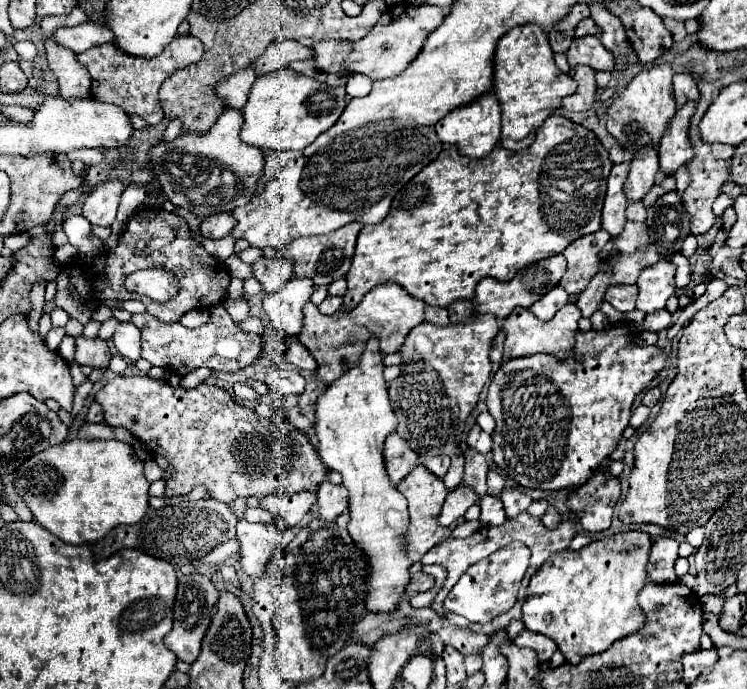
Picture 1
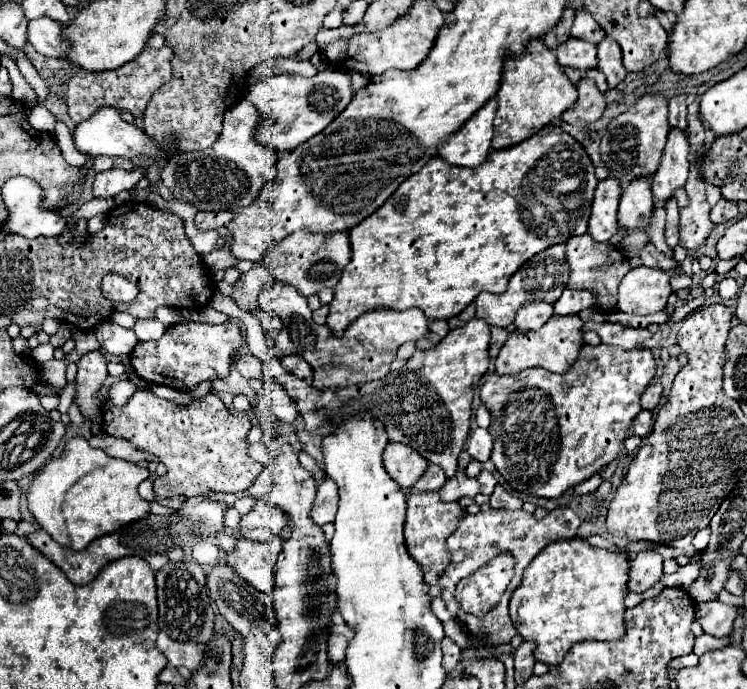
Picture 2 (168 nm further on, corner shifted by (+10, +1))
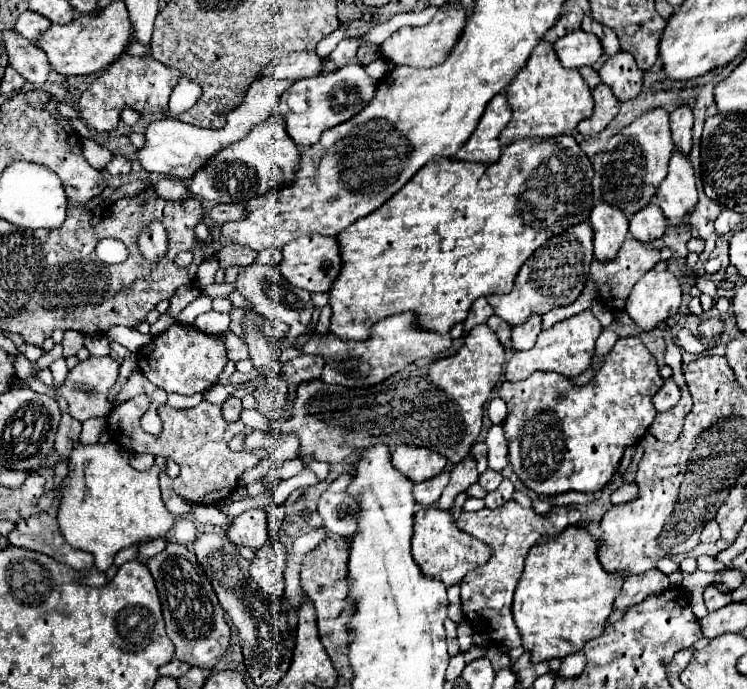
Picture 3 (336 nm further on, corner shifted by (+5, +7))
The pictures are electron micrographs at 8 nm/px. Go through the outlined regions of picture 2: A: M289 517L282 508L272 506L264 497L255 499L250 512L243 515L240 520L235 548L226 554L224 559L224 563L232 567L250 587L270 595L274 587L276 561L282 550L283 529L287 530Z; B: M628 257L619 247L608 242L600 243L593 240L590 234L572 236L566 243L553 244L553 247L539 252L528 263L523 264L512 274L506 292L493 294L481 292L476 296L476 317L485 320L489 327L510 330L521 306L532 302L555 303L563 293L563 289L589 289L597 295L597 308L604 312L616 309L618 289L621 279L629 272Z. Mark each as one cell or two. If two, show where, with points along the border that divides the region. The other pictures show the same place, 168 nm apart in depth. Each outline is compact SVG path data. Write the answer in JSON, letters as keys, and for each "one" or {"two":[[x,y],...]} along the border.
{"A":{"two":[[239,535],[242,534],[245,537],[256,540],[269,539],[278,534],[282,536]]},"B":{"two":[[565,243],[564,257],[565,263],[568,266],[566,286]]}}

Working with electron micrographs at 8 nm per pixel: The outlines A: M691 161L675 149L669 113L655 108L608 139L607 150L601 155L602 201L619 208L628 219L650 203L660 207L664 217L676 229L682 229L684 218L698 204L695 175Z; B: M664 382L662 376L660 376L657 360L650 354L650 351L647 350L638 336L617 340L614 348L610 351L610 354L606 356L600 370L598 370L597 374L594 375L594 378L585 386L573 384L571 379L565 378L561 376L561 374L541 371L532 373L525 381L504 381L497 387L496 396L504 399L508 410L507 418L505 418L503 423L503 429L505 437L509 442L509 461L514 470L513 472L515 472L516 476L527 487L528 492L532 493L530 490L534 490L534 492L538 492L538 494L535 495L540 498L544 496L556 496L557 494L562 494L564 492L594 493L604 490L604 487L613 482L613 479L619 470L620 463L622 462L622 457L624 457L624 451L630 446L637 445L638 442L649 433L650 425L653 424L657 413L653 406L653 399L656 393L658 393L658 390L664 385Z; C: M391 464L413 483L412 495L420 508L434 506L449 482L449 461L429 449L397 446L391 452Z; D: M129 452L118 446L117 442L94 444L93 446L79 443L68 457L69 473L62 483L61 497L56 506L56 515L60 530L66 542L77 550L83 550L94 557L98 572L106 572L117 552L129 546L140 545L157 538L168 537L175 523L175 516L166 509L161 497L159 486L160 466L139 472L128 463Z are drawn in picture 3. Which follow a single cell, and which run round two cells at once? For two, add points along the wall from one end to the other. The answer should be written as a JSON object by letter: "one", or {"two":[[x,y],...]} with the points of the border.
{"A":{"two":[[675,149],[669,157],[667,174],[661,181],[656,195],[652,199],[653,202]]},"B":"one","C":{"two":[[448,468],[424,481],[413,483]]},"D":"one"}

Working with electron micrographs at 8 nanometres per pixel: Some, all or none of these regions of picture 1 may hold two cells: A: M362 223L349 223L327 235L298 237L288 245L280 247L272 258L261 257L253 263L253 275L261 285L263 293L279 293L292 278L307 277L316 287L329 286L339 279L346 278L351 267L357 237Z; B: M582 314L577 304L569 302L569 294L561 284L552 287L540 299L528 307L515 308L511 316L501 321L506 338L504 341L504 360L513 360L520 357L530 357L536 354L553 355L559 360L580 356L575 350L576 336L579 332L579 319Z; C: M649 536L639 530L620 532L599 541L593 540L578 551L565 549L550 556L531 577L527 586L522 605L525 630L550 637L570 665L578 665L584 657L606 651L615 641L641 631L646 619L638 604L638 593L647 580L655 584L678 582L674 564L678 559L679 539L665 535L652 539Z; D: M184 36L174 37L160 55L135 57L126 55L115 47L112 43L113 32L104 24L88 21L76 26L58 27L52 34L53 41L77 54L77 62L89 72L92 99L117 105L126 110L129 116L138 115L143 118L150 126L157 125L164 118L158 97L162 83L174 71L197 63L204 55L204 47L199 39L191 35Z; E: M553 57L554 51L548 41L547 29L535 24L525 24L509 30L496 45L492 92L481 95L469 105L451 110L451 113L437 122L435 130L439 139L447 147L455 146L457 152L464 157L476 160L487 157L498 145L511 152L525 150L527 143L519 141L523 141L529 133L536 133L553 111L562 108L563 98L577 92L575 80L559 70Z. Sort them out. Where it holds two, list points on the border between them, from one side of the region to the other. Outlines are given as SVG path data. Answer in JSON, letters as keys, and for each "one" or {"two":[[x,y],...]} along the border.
{"A":{"two":[[273,257],[287,259],[292,264],[292,274],[294,277]]},"B":{"two":[[568,302],[548,321],[540,320],[530,310],[527,310]]},"C":{"two":[[653,539],[645,565],[648,579]]},"D":{"two":[[111,42],[88,48],[77,54]]},"E":{"two":[[492,91],[500,104],[501,126],[499,144]]}}

